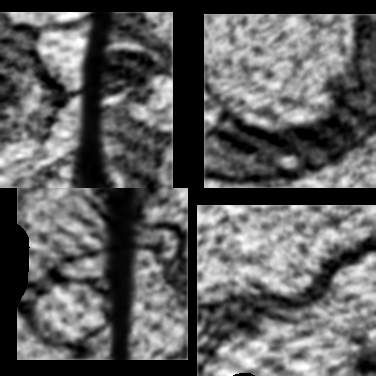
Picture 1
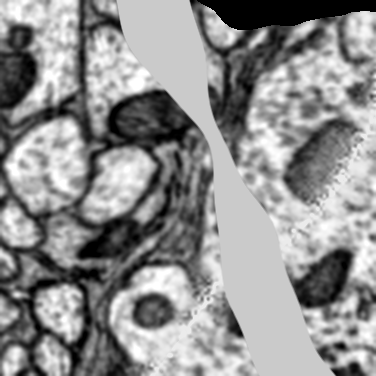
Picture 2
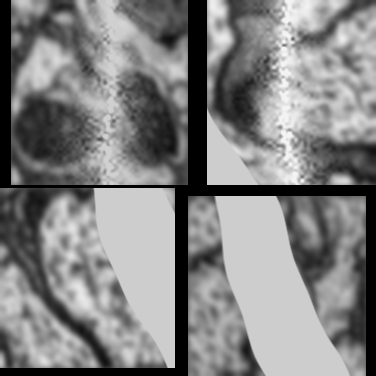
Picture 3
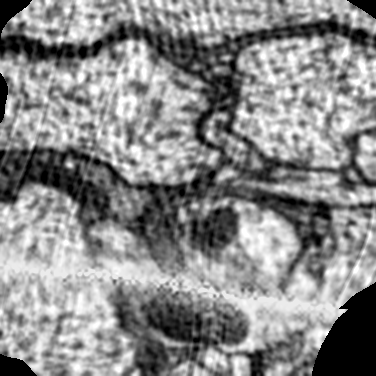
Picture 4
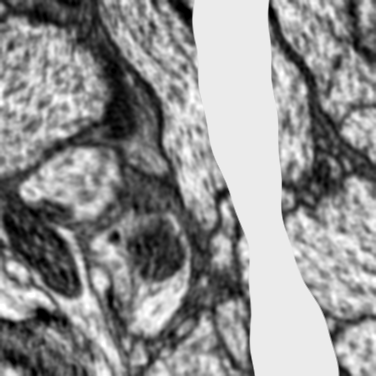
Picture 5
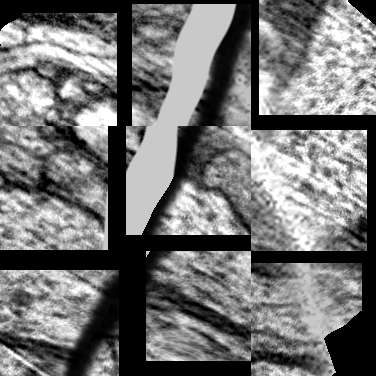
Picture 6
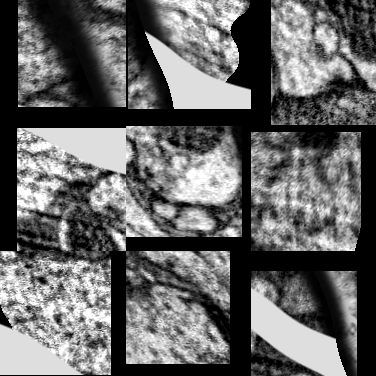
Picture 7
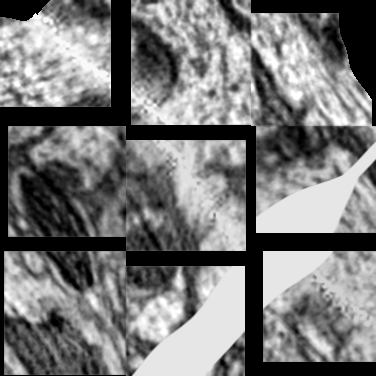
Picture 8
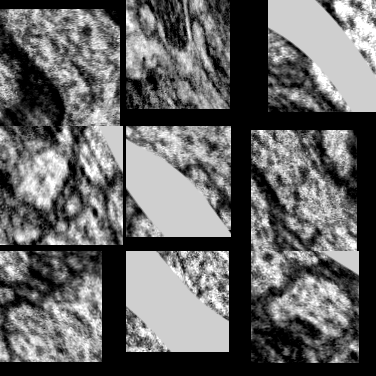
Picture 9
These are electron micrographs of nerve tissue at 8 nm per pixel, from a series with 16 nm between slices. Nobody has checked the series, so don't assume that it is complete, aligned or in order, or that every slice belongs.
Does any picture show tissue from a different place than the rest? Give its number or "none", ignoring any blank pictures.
2

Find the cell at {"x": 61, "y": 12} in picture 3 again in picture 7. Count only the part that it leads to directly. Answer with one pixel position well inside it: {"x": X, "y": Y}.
{"x": 197, "y": 222}

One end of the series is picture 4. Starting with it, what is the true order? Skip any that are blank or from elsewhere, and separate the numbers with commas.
4, 1, 7, 5, 6, 9, 8, 3

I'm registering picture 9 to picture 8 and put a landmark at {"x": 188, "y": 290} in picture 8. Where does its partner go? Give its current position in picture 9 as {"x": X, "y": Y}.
{"x": 72, "y": 146}

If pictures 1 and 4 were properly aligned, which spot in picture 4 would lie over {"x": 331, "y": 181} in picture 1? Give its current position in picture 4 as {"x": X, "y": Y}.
{"x": 49, "y": 133}

